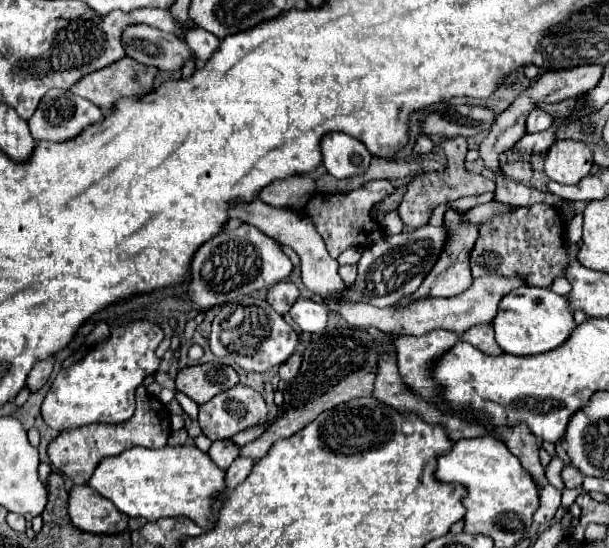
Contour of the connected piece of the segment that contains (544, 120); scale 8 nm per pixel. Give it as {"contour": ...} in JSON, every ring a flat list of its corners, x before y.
{"contour":[[532,110,528,120,526,120,526,130,528,132,542,132,552,124,554,118,550,118,550,114,546,114,544,110]]}

